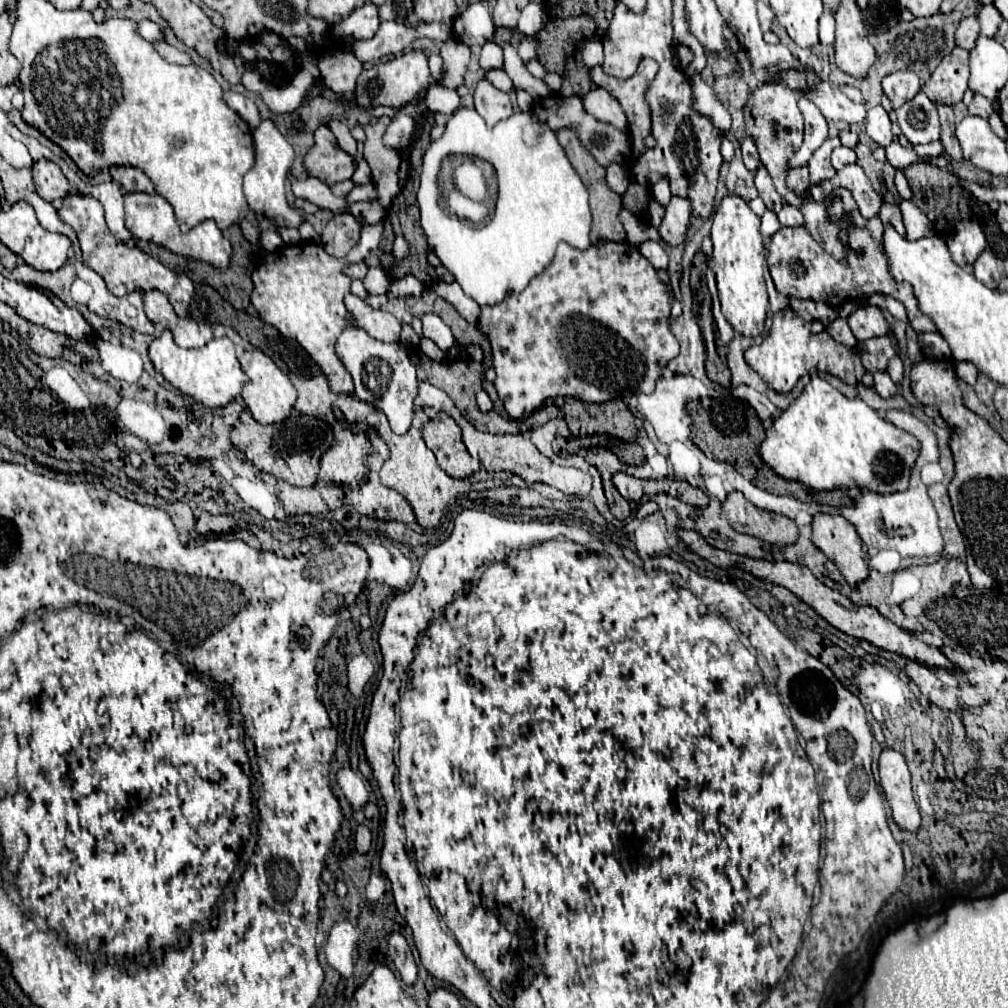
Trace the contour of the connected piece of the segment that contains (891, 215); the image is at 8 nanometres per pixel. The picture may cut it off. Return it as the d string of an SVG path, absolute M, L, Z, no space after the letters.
M884 201L882 207L880 207L878 217L880 217L882 221L892 221L892 225L894 225L894 229L896 229L898 233L906 233L906 231L904 231L904 225L902 225L902 213L900 213L900 207L898 207L896 203Z

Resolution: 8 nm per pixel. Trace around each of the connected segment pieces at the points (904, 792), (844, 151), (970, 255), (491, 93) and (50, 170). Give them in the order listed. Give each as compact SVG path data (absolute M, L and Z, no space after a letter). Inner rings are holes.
M884 749L880 755L880 783L890 803L892 817L904 831L918 831L920 813L910 787L910 771L904 755L894 749Z
M840 145L840 147L836 147L836 149L832 151L832 165L834 165L834 169L842 169L848 161L856 161L854 149Z
M960 221L956 225L956 233L948 239L948 249L952 259L958 265L974 263L986 247L984 233L974 221Z
M480 79L474 89L474 103L480 117L486 121L488 127L494 127L498 121L508 119L512 115L512 103L508 95L496 89L486 79Z
M40 159L34 163L34 183L36 191L48 203L62 201L70 193L70 183L60 171L60 167L48 159Z

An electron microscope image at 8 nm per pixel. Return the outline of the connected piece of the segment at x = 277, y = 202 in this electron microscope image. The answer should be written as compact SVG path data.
M262 119L260 125L252 131L254 149L256 149L256 165L244 177L244 195L250 203L250 209L256 213L264 213L276 227L300 227L304 223L298 209L288 207L284 197L284 181L294 161L294 153L288 153L288 141L278 131L276 123L270 119Z

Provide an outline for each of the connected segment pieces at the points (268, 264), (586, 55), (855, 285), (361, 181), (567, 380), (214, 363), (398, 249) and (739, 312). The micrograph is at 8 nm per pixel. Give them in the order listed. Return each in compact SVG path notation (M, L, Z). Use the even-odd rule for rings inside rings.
M382 223L362 225L360 241L342 259L326 257L326 251L318 243L298 243L286 245L274 253L266 253L258 267L252 271L254 291L250 295L252 305L260 313L262 321L274 325L284 337L296 339L308 355L320 365L330 381L332 391L352 393L354 383L344 363L336 355L336 339L348 325L348 311L344 307L344 297L350 293L352 279L344 275L344 267L364 261L364 257L378 247L382 235Z
M586 41L582 45L582 59L586 67L594 67L596 63L602 65L604 53L602 53L602 41Z
M784 227L772 235L772 243L768 247L768 269L774 279L776 289L784 293L786 297L824 301L832 307L840 307L846 299L856 299L858 295L870 297L874 293L884 293L884 295L892 295L894 299L906 305L910 325L914 327L914 331L922 331L922 333L936 331L936 327L932 325L932 319L920 313L912 287L908 283L892 281L888 273L886 257L882 255L878 241L874 241L870 231L864 227L856 227L852 231L846 265L828 257L828 253L824 253L824 249L820 249L820 245L812 241L812 235L804 227ZM856 249L862 249L862 255L858 255Z
M360 159L360 163L358 163L358 171L354 173L352 181L354 181L356 185L366 185L366 183L370 183L370 181L372 181L370 167L368 167L368 163L366 163L364 159Z
M600 241L600 243L592 243L588 249L580 251L580 249L574 249L566 243L560 243L556 249L554 261L540 275L536 275L522 293L510 295L500 305L482 307L478 327L482 333L488 335L490 343L492 343L494 369L496 369L494 387L496 387L506 411L512 419L524 419L526 415L536 411L550 397L576 397L580 401L602 403L602 401L610 401L610 399L622 399L622 397L628 397L634 393L652 393L654 383L662 375L662 369L666 367L666 363L678 355L678 341L670 333L668 317L670 317L670 297L668 297L664 285L658 281L656 269L642 257L642 253L636 247L632 247L628 243Z
M164 331L158 339L152 341L150 359L156 371L160 371L176 389L210 409L226 407L230 401L236 399L236 395L240 395L244 383L248 381L246 373L240 369L240 363L236 359L234 343L228 337L212 339L200 349L182 349L174 343L172 333Z
M398 235L398 237L396 237L394 247L392 247L392 253L394 253L396 261L402 261L402 259L408 255L408 241L404 239L404 235Z
M726 195L713 214L712 242L710 267L716 273L722 313L736 333L744 337L758 337L764 331L766 311L770 305L764 281L766 249L760 235L760 217L750 211L742 197Z

